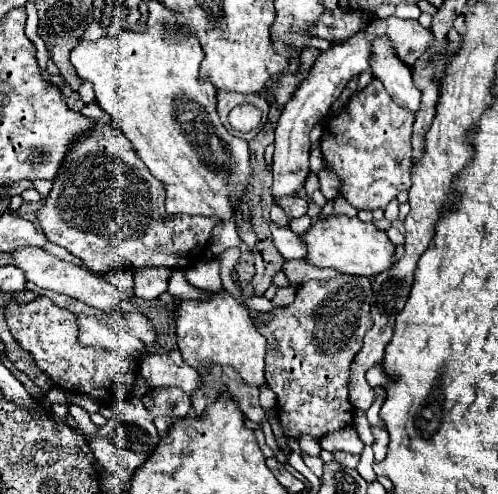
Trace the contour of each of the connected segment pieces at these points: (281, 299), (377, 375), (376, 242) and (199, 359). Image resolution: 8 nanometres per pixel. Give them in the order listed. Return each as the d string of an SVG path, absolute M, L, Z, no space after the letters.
M292 286L279 288L273 298L274 308L288 306L291 304L296 295L297 289Z
M380 366L370 368L370 370L366 372L366 380L368 380L368 384L370 384L372 388L376 388L376 386L384 386L384 384L388 382L388 378L386 378L386 374L382 372Z
M336 214L320 218L310 226L302 240L308 246L306 260L320 268L336 268L338 272L352 276L376 276L394 266L396 246L388 240L386 232L378 230L374 224L364 224L358 218Z
M218 292L212 300L182 300L176 312L176 336L178 336L178 350L182 352L184 360L198 370L200 376L208 376L214 364L232 366L244 384L248 386L262 386L266 384L264 378L264 356L266 356L266 340L256 330L250 310L242 306L230 292Z

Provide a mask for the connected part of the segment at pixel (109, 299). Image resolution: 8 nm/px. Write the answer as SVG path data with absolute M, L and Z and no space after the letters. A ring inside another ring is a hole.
M22 248L22 250L14 250L12 256L14 256L14 264L24 272L26 280L34 282L38 288L46 288L46 290L52 290L52 292L58 292L58 294L72 296L72 298L76 298L76 300L80 300L80 302L84 302L92 308L106 312L106 314L122 314L122 316L142 314L140 308L136 304L132 304L132 300L134 300L132 292L116 288L112 282L104 280L102 276L88 272L86 268L78 268L78 266L68 264L68 262L62 262L62 260L54 258L52 254L48 254L46 250Z

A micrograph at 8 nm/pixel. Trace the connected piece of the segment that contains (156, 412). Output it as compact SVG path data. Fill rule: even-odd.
M156 388L148 410L154 418L158 416L188 416L192 412L192 402L186 392L180 388Z

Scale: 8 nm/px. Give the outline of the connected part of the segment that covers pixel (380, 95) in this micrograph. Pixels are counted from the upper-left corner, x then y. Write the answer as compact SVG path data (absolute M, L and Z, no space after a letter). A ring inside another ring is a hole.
M372 80L364 90L326 120L320 138L326 168L340 178L340 194L358 210L386 208L398 192L412 184L412 124L414 114L392 102L380 80Z

